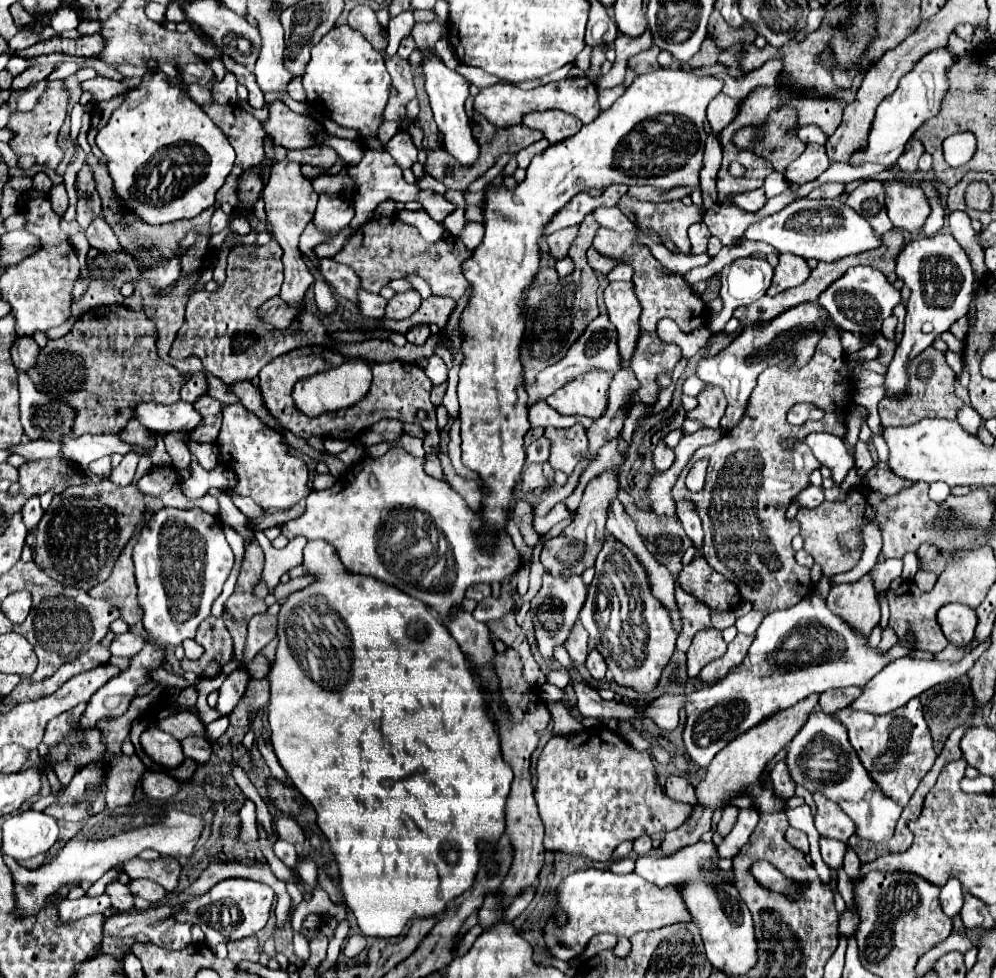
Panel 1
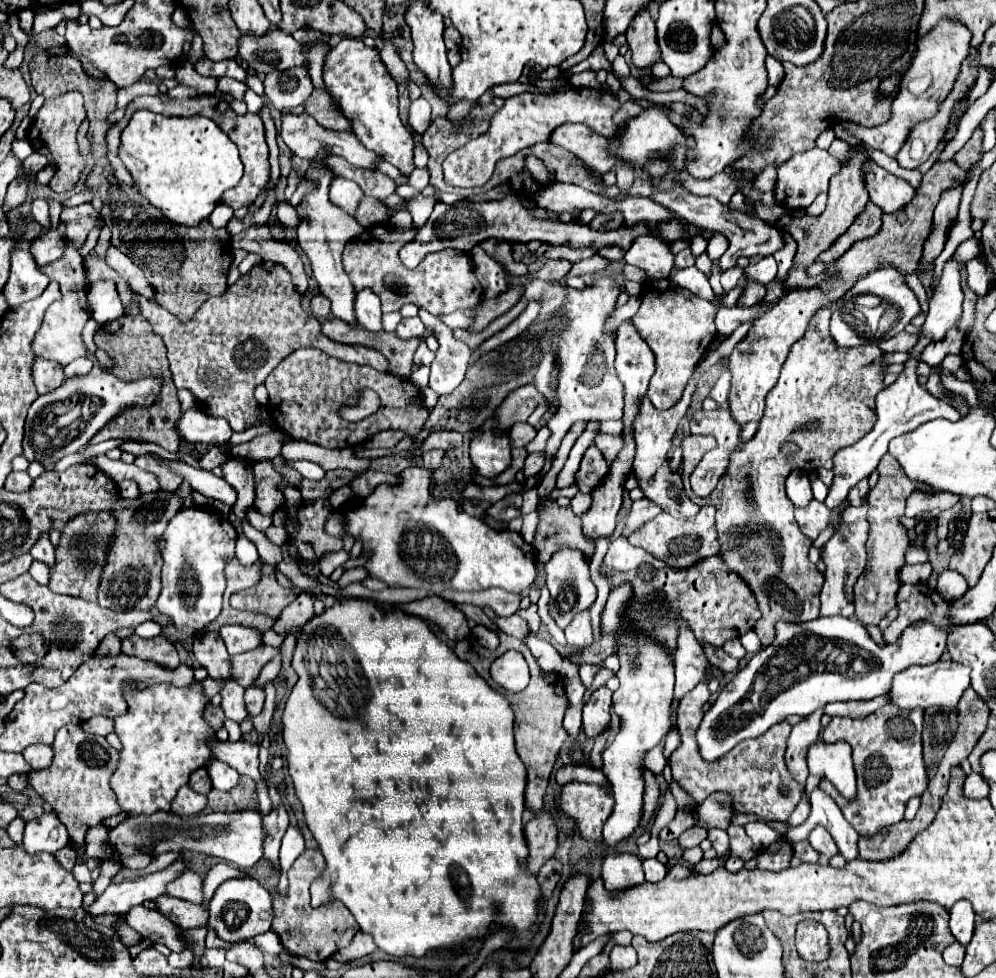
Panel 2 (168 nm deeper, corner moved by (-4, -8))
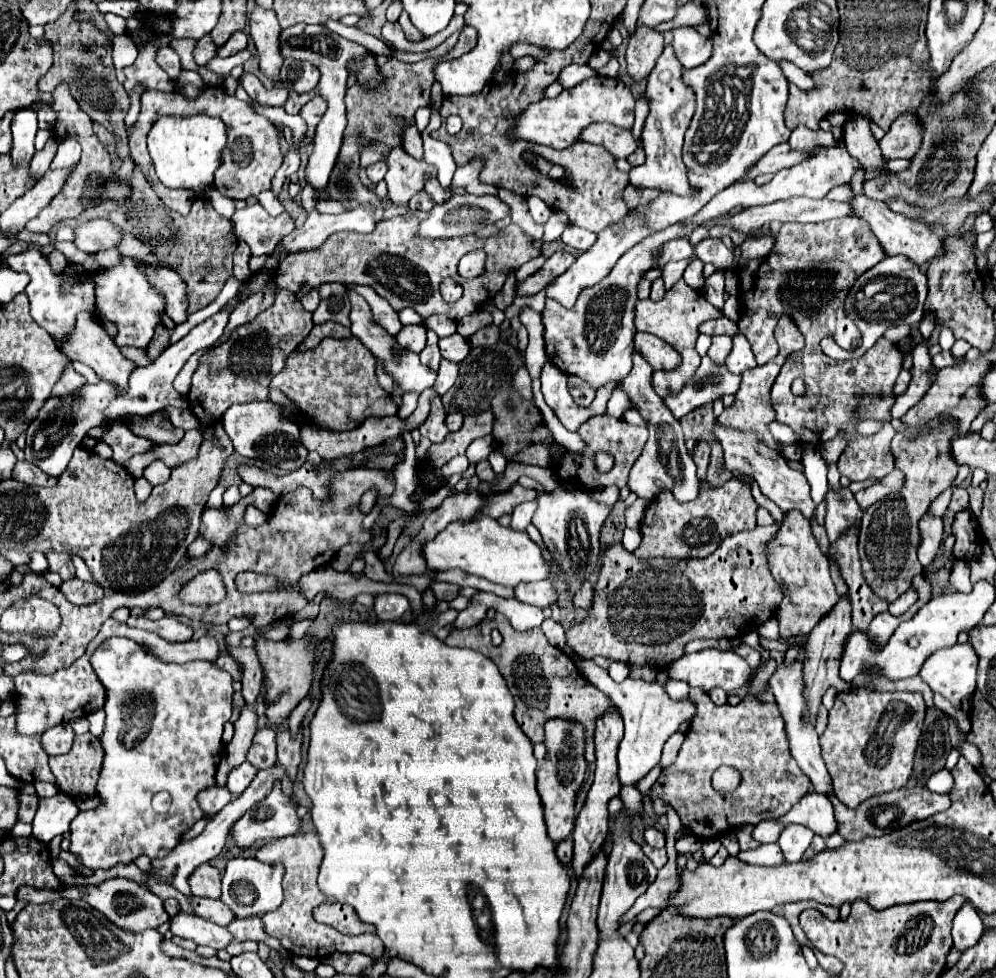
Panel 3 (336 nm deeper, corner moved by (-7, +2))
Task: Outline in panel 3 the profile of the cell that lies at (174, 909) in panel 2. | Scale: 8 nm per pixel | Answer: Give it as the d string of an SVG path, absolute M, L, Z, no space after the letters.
M193 897L191 899L191 907L195 909L195 915L207 919L207 921L213 921L213 923L219 923L223 927L227 927L235 915L233 911L223 903L223 901L215 901L215 899L199 899L199 897Z

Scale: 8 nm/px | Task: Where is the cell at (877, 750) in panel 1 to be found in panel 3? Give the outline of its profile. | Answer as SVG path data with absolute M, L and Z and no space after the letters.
M863 687L835 697L827 729L821 735L821 755L833 779L835 797L843 805L855 809L863 799L901 789L909 781L925 709L921 693L907 691L879 693Z

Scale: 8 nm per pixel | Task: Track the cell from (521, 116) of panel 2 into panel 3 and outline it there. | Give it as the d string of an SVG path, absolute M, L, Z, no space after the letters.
M597 75L597 77L577 83L571 89L565 89L555 99L541 99L533 103L531 107L527 107L515 119L515 129L511 129L511 137L549 145L553 149L567 149L575 145L577 141L581 141L581 133L585 127L597 121L615 123L619 127L633 127L635 99L623 81Z

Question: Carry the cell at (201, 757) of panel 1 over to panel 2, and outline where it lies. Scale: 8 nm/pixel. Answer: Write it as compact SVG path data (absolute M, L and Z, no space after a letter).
M216 759L206 761L206 771L212 779L214 789L220 789L220 791L230 791L238 783L238 777L240 777L240 773L236 773L236 769L232 769Z

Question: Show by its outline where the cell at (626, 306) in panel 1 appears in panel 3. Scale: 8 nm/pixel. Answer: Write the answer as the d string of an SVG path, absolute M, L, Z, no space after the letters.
M637 333L635 349L651 363L653 369L671 371L681 365L681 355L671 345L667 345L665 341L661 341L659 337L655 337L651 333Z

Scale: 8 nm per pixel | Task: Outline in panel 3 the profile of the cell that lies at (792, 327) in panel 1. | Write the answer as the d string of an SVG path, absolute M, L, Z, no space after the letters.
M776 421L768 425L769 432L781 446L793 445L797 443L797 438L792 429Z

